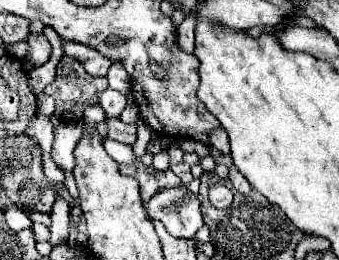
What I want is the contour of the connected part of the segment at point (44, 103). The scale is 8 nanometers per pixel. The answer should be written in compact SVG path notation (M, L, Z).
M46 93L38 95L38 113L48 115L48 117L54 113L54 99L50 95L46 95Z

